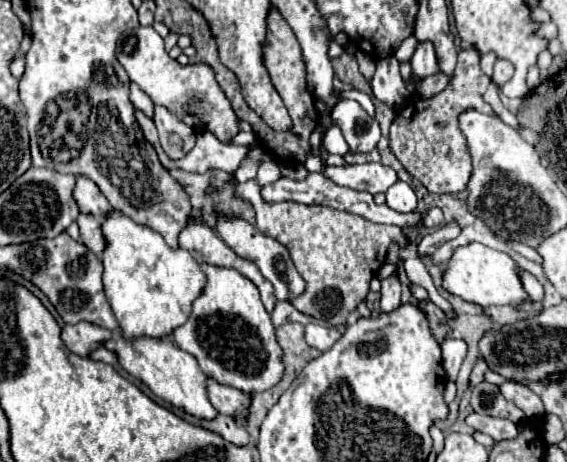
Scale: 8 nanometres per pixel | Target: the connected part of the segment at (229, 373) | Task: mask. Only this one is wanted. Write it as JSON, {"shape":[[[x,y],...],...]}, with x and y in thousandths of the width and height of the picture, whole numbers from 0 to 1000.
{"shape":[[[358,571],[354,589],[365,597],[365,615],[354,628],[354,641],[340,654],[340,671],[337,671],[330,697],[305,714],[305,723],[302,723],[305,736],[316,745],[319,758],[344,771],[344,779],[351,784],[354,801],[365,814],[379,818],[390,831],[400,831],[407,840],[422,840],[436,853],[485,835],[499,810],[496,753],[485,736],[485,710],[478,697],[478,684],[467,671],[467,662],[460,658],[457,623],[436,597],[429,597],[425,589],[418,589],[411,580]]]}

